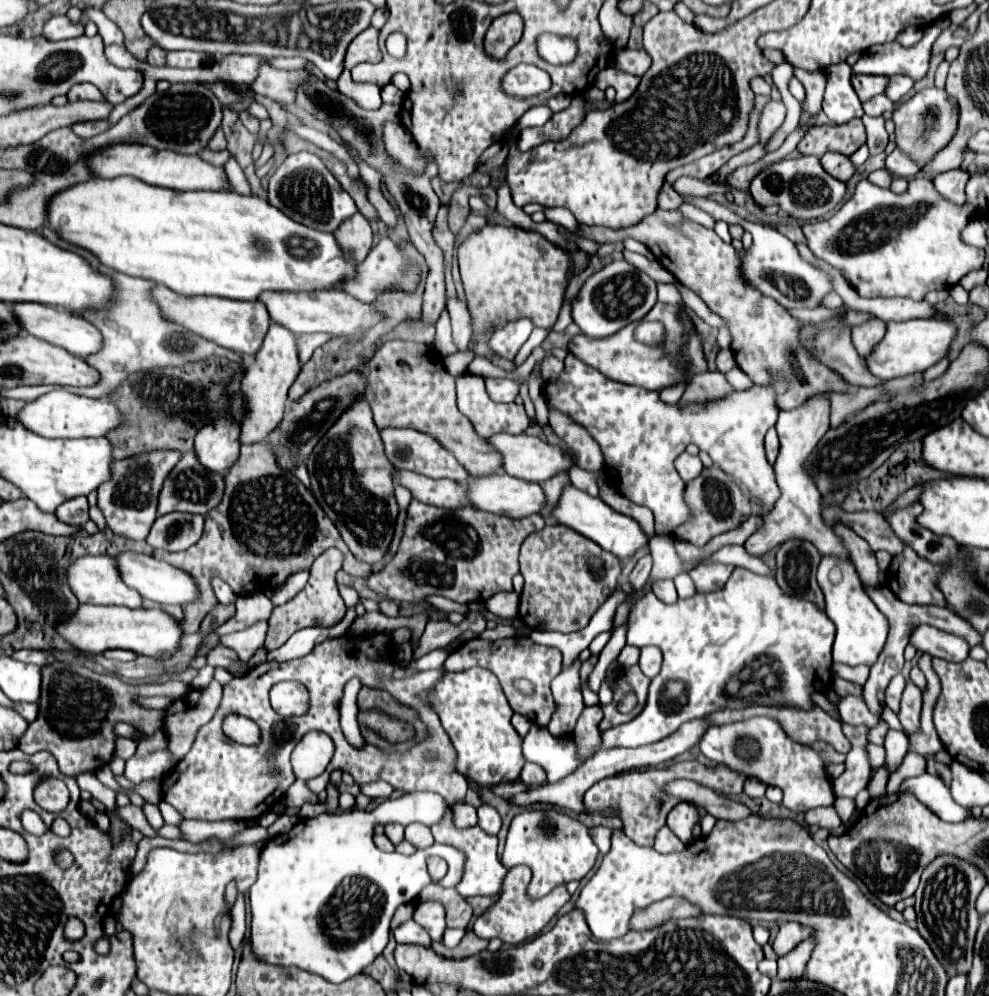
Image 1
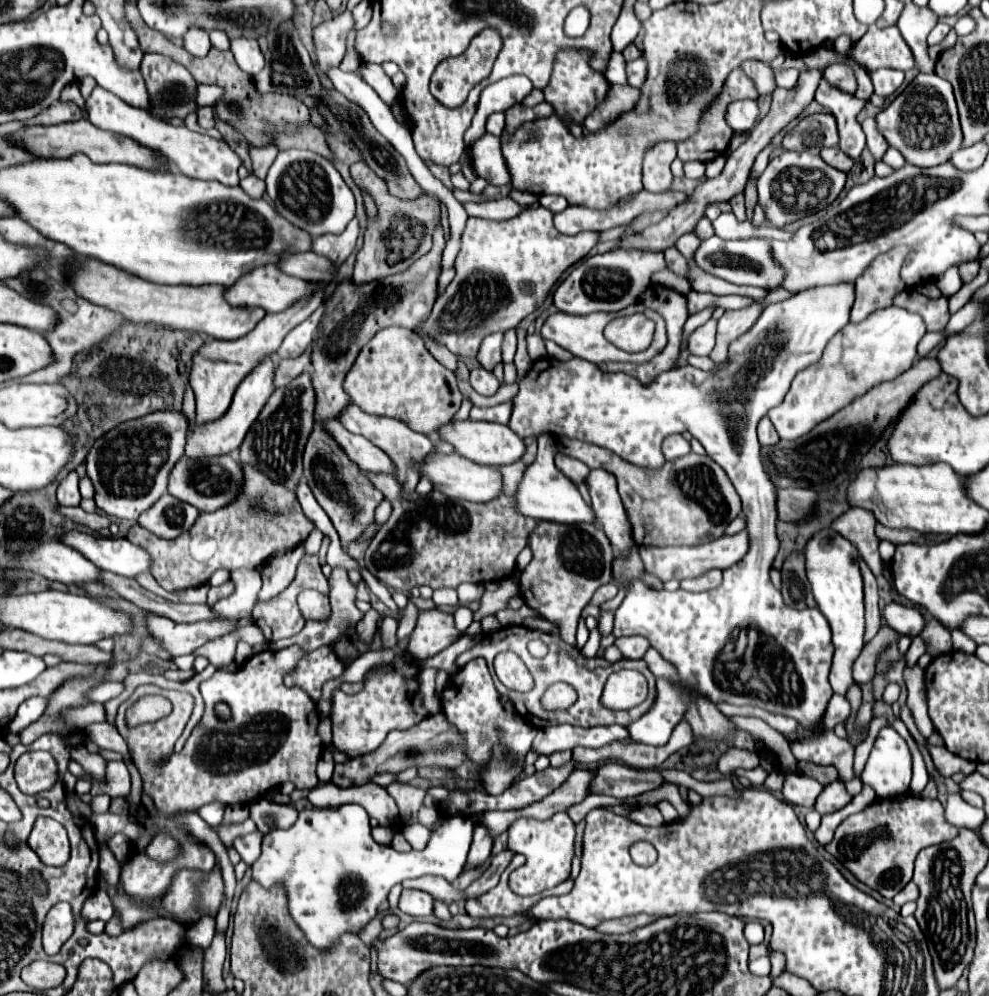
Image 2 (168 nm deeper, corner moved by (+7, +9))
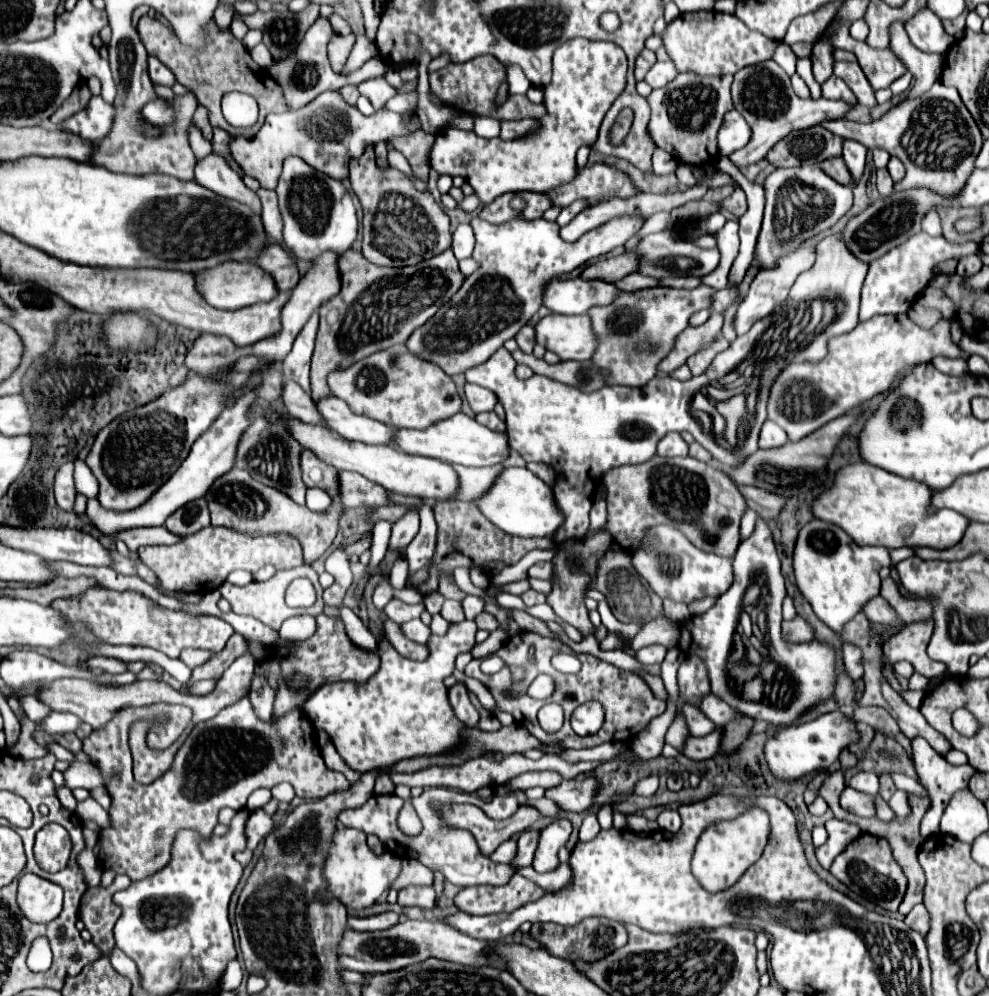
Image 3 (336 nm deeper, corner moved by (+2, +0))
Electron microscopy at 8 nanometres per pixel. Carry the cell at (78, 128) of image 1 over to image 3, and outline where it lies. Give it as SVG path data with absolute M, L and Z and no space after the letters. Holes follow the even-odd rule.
M82 82L82 84L78 84L76 88L74 88L74 92L72 92L72 96L52 114L52 118L50 118L50 122L54 124L54 126L58 126L58 124L62 124L64 120L68 120L70 116L74 116L76 112L80 112L80 110L84 110L86 106L88 106L88 100L90 100L90 92L88 92L88 86L86 86L86 82Z

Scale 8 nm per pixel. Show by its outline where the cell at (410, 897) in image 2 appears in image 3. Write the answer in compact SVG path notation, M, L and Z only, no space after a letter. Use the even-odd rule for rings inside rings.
M410 886L398 892L398 904L400 906L418 906L424 910L434 908L436 894L432 886Z

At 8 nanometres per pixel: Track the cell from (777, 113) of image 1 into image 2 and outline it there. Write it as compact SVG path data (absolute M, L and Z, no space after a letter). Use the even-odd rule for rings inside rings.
M743 99L743 101L733 101L727 107L725 119L727 119L727 125L735 133L745 133L745 131L749 131L753 127L757 115L759 115L757 103L753 99Z

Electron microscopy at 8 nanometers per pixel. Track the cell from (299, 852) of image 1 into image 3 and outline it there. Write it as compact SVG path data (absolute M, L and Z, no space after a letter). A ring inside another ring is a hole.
M340 826L336 828L328 854L322 864L322 876L326 880L326 890L324 890L324 902L338 900L344 904L348 910L360 912L370 908L372 904L378 902L378 898L392 888L392 882L400 876L402 872L402 860L396 854L384 852L384 854L374 854L368 844L366 844L366 834L358 828L346 828Z

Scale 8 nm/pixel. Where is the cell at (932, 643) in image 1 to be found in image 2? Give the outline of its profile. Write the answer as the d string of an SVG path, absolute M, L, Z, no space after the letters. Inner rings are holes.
M887 603L883 609L885 623L901 635L919 635L923 631L923 617L921 613L907 609L899 603Z

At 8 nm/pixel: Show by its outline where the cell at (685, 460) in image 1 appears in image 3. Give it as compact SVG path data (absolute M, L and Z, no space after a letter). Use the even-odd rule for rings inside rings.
M672 432L664 436L658 444L658 456L672 458L672 456L688 456L688 444L682 440L680 434Z

